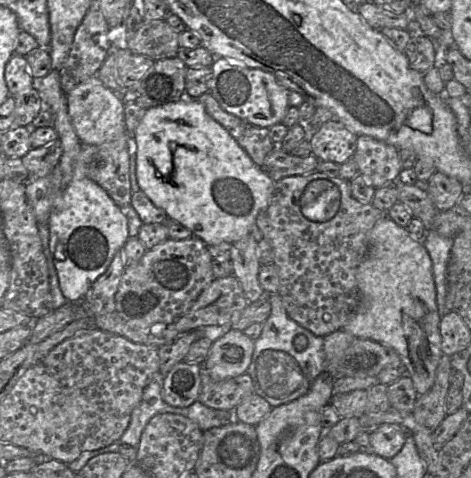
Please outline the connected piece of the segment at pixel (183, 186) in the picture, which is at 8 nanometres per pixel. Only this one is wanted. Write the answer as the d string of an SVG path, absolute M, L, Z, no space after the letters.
M183 97L175 102L149 108L140 120L133 138L137 144L136 176L139 188L156 207L164 210L170 219L185 226L193 233L193 236L200 238L207 246L217 245L222 242L233 244L253 232L258 214L269 203L274 182L262 167L253 162L231 134L207 113L201 102L194 98Z

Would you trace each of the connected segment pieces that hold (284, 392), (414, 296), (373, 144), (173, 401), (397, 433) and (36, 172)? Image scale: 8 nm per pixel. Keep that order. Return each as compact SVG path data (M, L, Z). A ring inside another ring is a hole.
M278 293L269 294L269 302L271 304L271 312L263 323L261 335L254 341L252 359L246 374L252 379L254 392L264 398L274 408L305 395L316 377L324 371L324 338L314 335L292 320L288 316ZM298 335L303 335L307 339L307 346L302 351L296 350L293 345L294 338Z
M388 215L381 217L369 234L365 258L357 268L359 304L354 315L341 329L358 339L370 339L394 349L419 395L433 386L436 371L443 355L441 350L440 320L436 301L436 287L432 260L424 244L415 240L408 230L398 225Z
M357 136L357 145L352 158L357 165L358 173L374 188L397 181L403 169L399 149L370 136Z
M181 361L162 379L162 398L170 406L185 408L198 400L202 365Z
M382 424L370 430L370 451L390 460L403 447L406 431L397 424Z
M56 139L45 146L31 148L21 159L30 177L44 177L59 163L62 153L61 142Z

